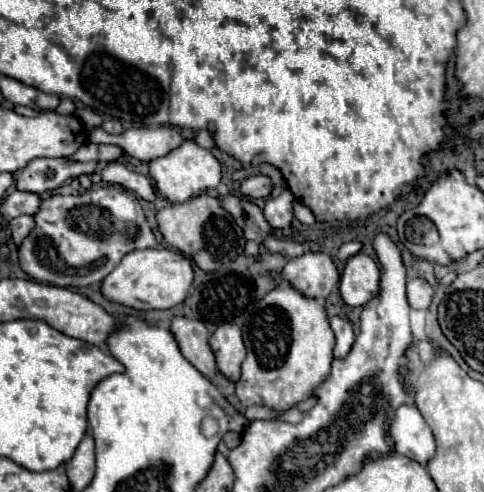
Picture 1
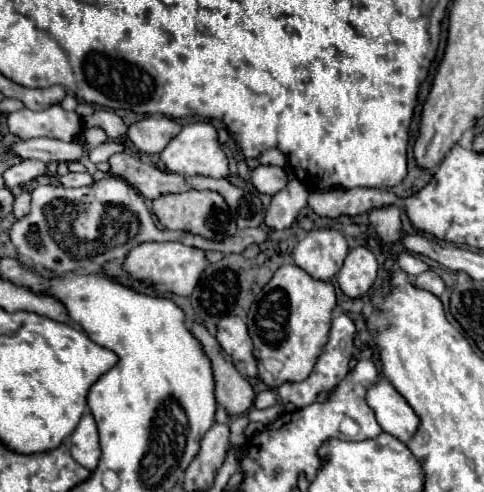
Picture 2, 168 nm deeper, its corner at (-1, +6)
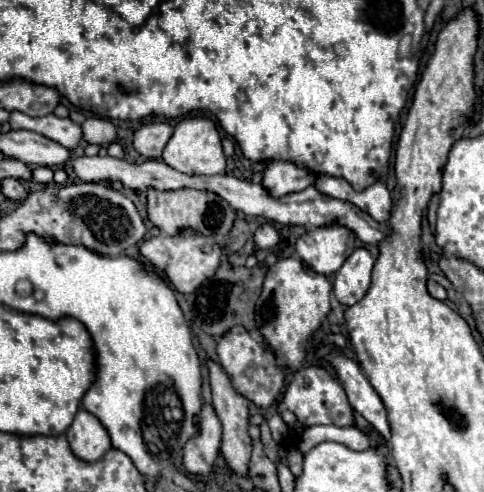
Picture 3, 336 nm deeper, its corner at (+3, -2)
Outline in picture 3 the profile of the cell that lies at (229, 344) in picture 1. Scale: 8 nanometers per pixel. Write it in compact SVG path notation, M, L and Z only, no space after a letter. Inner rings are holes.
M234 326L230 328L222 340L218 342L218 360L220 360L220 366L224 368L224 372L228 374L234 390L238 394L242 394L246 400L254 402L258 408L268 408L272 406L282 390L284 390L284 380L286 380L286 370L282 366L276 364L276 356L272 350L268 350L264 344L256 342L248 332L246 328L242 326Z

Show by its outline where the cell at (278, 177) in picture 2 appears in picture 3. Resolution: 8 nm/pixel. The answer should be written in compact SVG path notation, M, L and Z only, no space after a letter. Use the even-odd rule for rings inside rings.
M276 160L268 162L264 170L264 182L262 186L272 194L272 196L284 196L290 192L300 192L316 182L316 174L310 172L308 168L296 166L288 160Z

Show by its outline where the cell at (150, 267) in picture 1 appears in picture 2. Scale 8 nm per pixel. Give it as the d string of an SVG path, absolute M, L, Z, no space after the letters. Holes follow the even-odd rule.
M144 242L132 248L132 252L128 252L122 268L124 272L128 272L132 280L144 280L156 286L160 284L164 294L190 296L194 286L198 284L202 270L206 268L206 258L204 258L204 250L190 248L180 242Z

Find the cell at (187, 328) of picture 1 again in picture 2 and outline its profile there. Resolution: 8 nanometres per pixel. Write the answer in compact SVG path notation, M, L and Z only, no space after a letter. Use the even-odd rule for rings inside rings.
M192 322L190 332L202 344L204 354L212 364L218 404L226 406L228 414L246 414L254 402L254 390L248 380L236 372L232 358L220 348L216 338L202 324Z

